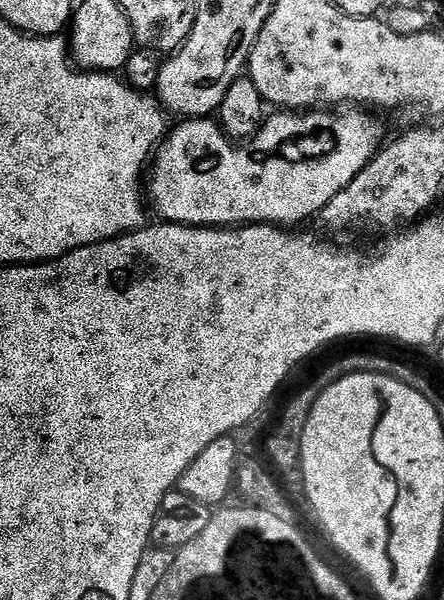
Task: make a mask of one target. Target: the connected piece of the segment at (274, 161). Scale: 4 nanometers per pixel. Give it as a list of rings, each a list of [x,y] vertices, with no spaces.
[[[276,111],[273,114],[256,132],[250,147],[234,143],[212,119],[188,119],[177,124],[180,126],[165,136],[155,154],[146,181],[151,212],[153,209],[161,222],[174,225],[296,227],[299,221],[320,214],[330,199],[372,162],[386,141],[372,118],[375,116],[368,111]]]

